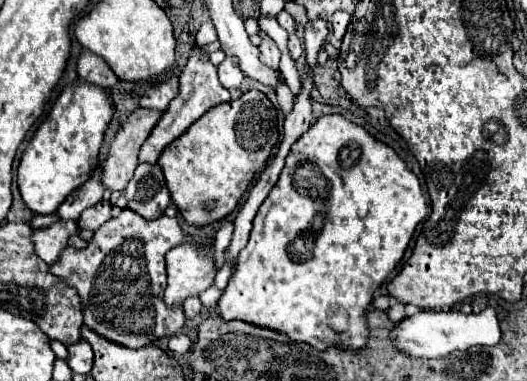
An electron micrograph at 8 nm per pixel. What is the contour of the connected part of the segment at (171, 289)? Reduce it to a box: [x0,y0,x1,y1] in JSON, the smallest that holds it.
[164,237,214,307]

